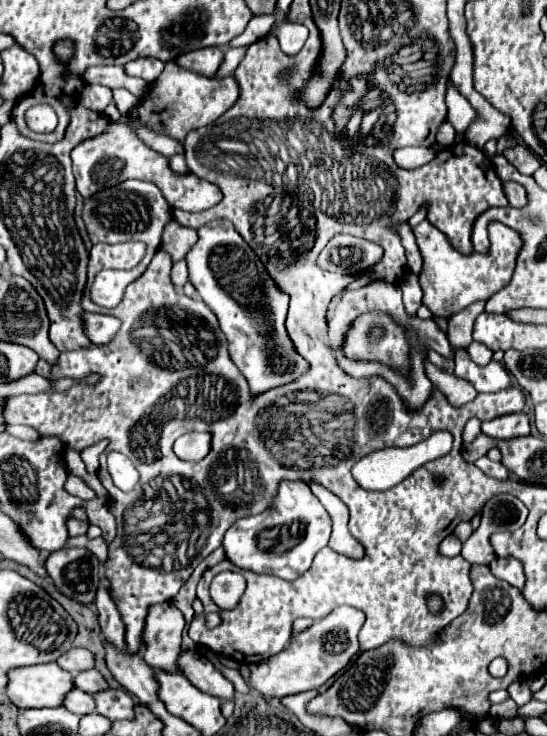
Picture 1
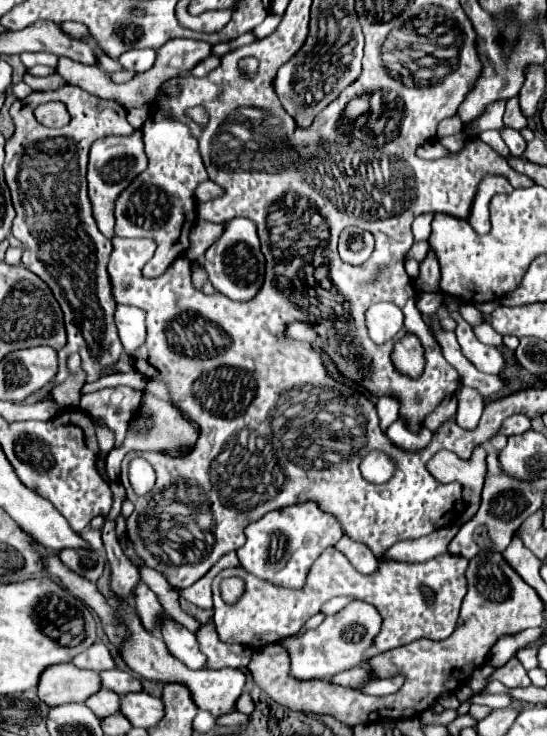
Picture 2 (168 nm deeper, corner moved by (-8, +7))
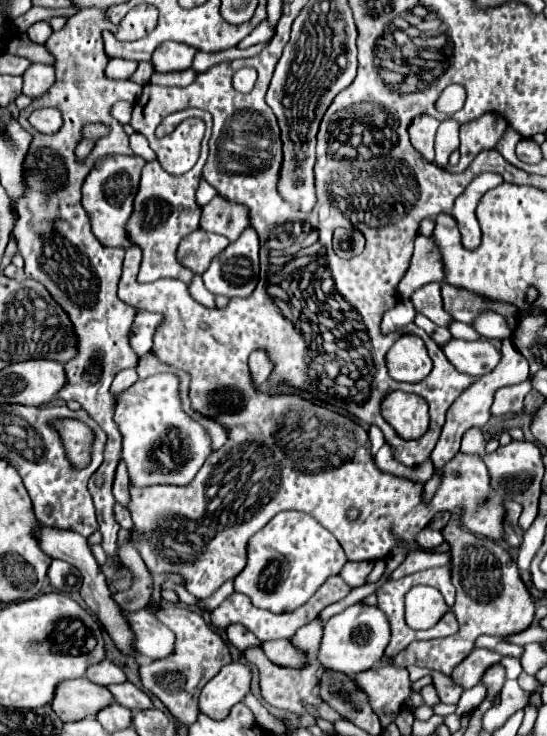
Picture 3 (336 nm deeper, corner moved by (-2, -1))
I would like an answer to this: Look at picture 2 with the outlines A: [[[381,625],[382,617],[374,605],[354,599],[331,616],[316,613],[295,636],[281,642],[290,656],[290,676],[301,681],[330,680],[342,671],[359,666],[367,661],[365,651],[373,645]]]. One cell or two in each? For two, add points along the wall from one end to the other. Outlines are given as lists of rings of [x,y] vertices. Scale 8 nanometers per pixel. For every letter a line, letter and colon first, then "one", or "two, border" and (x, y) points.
A: two, border (325, 615), (324, 619), (315, 628), (295, 636)

